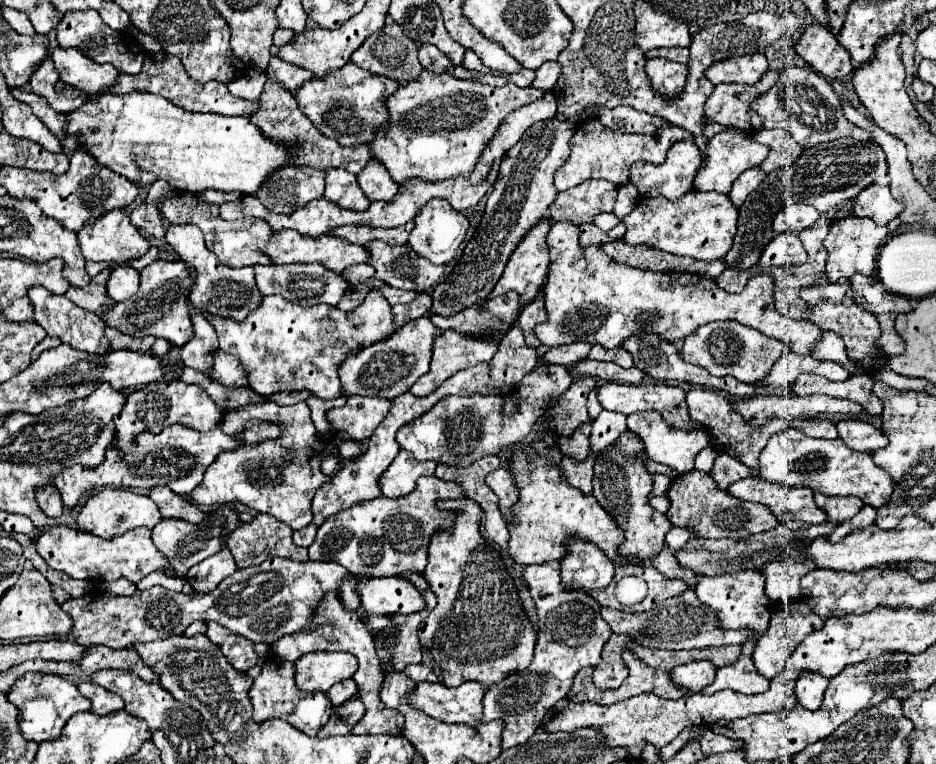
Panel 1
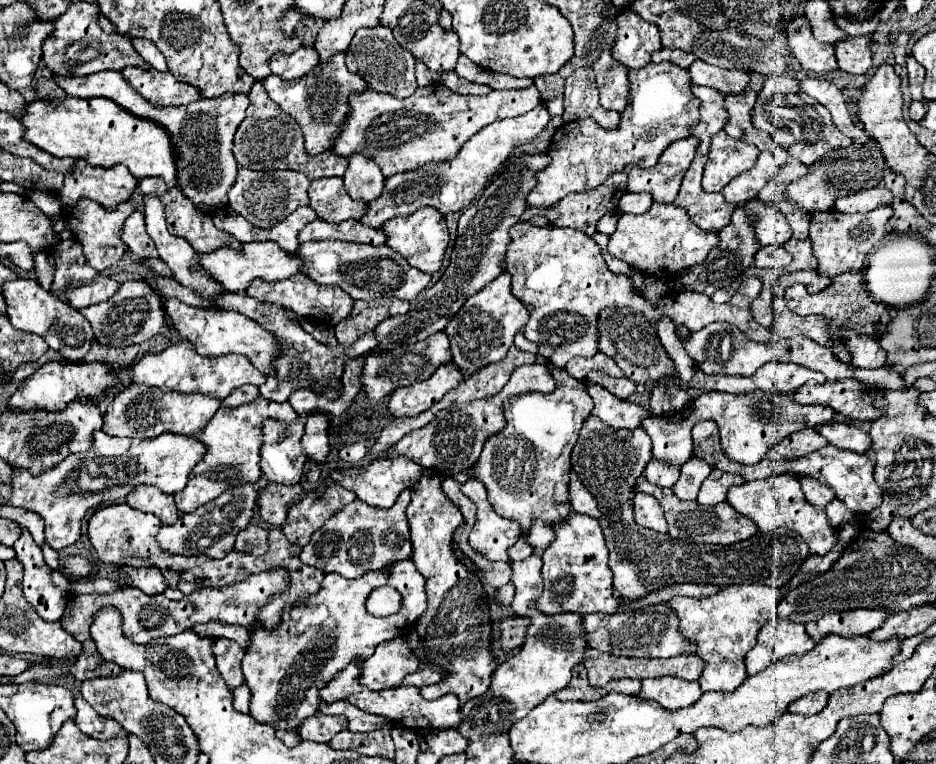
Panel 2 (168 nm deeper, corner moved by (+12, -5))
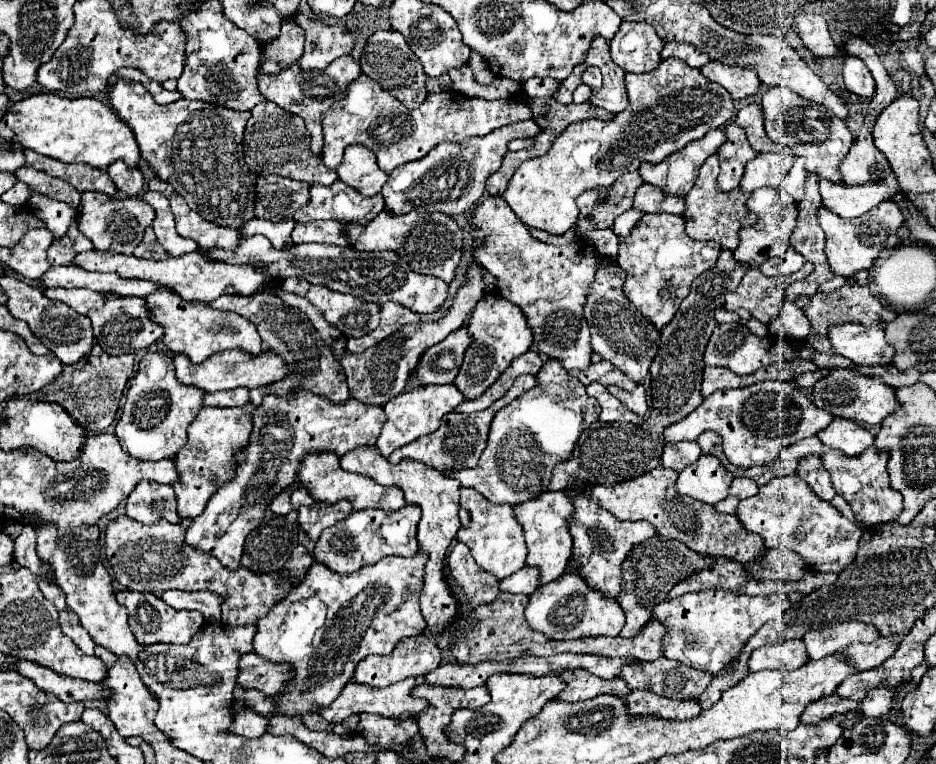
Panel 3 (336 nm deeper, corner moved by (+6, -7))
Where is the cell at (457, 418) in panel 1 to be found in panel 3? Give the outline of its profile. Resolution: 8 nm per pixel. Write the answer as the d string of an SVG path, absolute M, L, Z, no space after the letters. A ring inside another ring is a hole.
M520 375L512 389L502 397L498 399L492 407L488 407L486 411L478 411L478 413L472 413L472 415L464 415L464 413L448 413L444 419L442 419L442 425L426 435L426 437L418 437L416 441L412 441L410 445L404 445L400 447L398 451L394 451L390 455L390 461L392 463L398 463L402 461L404 457L408 459L414 459L414 461L420 461L436 471L458 471L458 469L466 469L466 467L476 467L478 465L478 457L480 453L484 451L486 447L486 439L488 439L488 431L490 431L490 423L492 423L492 417L502 409L506 407L512 399L520 397L526 389L532 389L536 385L536 377L534 375Z

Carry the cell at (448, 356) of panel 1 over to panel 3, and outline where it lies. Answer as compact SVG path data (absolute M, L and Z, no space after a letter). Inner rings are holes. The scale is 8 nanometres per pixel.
M424 385L424 387L416 387L412 391L400 393L398 397L390 399L384 405L388 421L382 425L382 431L380 431L380 437L376 441L376 447L380 449L380 453L384 457L390 457L390 453L394 449L408 445L410 441L418 439L420 435L428 435L428 433L436 431L440 421L442 421L442 417L446 413L454 411L462 401L464 401L464 397L456 389L456 385Z

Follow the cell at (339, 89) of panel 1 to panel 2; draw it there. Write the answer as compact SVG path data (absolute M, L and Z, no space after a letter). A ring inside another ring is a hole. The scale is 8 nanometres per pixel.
M336 53L326 65L316 65L306 77L296 81L284 81L276 75L268 75L264 79L264 87L270 99L274 99L288 115L296 119L296 123L304 133L306 151L310 155L322 153L332 147L332 143L338 139L344 119L348 117L350 93L360 93L368 89L364 79L346 69L342 53Z

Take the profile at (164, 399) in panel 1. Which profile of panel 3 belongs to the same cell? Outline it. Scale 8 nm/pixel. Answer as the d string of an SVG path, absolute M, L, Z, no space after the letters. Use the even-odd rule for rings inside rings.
M148 351L138 365L138 373L126 395L122 417L116 425L116 437L122 449L132 457L146 461L174 457L186 445L186 429L202 409L202 395L202 389L176 381L174 363L166 351Z

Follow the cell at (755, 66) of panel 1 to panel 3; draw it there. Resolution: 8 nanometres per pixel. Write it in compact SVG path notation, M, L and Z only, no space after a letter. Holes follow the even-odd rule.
M710 61L706 67L700 69L702 75L710 81L720 83L730 95L732 99L744 99L750 97L758 91L760 87L760 79L754 71L750 69L742 69L742 67L730 67L730 65L722 65L720 61Z

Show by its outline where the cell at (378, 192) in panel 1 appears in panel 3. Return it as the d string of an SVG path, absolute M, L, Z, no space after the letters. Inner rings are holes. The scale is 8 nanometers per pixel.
M350 145L346 149L336 173L340 181L354 187L362 195L380 193L382 185L388 181L388 175L378 167L374 153L360 145Z

